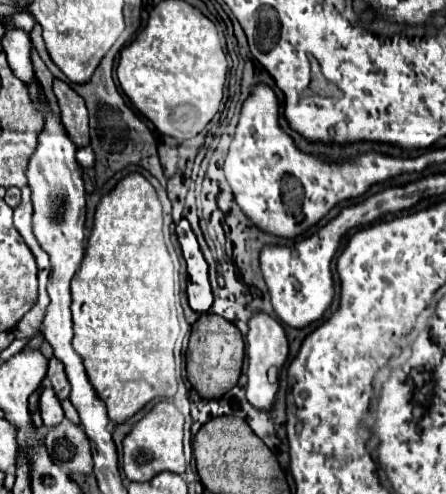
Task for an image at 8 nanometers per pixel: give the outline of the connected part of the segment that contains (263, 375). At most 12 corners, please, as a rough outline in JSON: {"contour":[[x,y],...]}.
{"contour":[[249,319],[247,401],[271,411],[289,355],[281,323]]}

